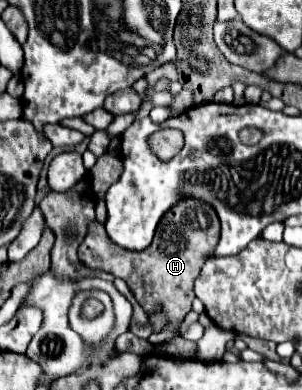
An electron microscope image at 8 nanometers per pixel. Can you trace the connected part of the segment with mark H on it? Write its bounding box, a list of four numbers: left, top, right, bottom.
[79,197,219,327]

